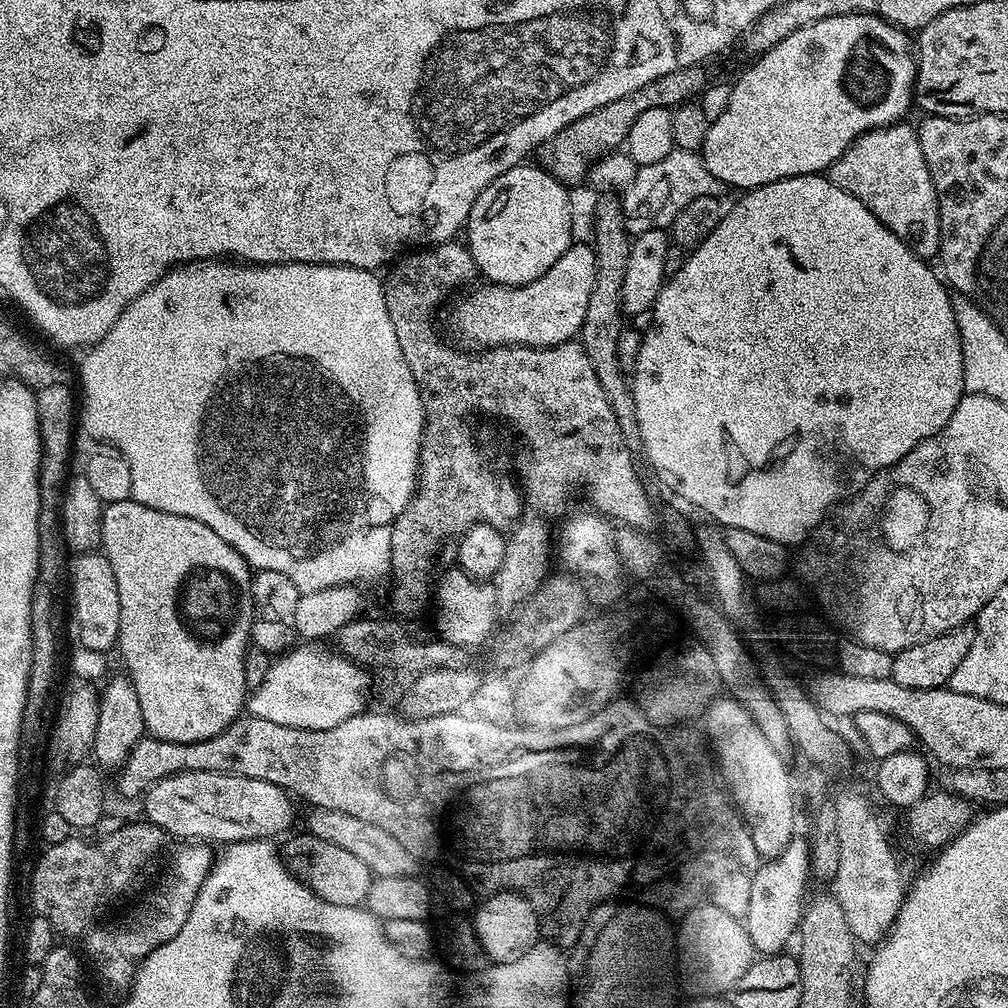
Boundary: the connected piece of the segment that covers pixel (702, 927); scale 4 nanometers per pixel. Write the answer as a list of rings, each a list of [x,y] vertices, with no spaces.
[[[699,903],[694,908],[688,909],[683,913],[680,924],[680,944],[678,940],[678,953],[676,964],[678,967],[678,980],[686,986],[686,990],[691,997],[699,998],[702,996],[719,997],[729,993],[738,982],[739,978],[745,974],[754,959],[754,949],[750,942],[750,934],[744,928],[741,917],[726,914],[713,904]]]

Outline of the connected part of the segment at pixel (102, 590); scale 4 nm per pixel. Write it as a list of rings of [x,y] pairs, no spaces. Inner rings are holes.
[[[99,551],[79,553],[72,564],[72,624],[76,627],[76,644],[86,650],[105,654],[117,647],[120,639],[120,603],[114,566]]]

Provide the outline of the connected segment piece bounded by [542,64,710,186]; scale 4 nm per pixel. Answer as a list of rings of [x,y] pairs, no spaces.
[[[691,64],[678,70],[670,70],[670,74],[654,78],[654,82],[646,82],[646,86],[638,86],[638,90],[626,94],[626,98],[614,98],[614,102],[578,118],[542,145],[544,171],[565,186],[573,186],[583,176],[585,179],[595,161],[609,152],[617,151],[627,141],[631,127],[640,114],[655,108],[673,110],[695,101],[710,83],[706,69],[704,64]]]

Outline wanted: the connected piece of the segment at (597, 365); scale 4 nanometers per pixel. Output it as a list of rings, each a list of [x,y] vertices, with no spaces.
[[[600,200],[596,204],[596,277],[594,290],[590,294],[590,302],[586,306],[586,318],[578,333],[578,343],[584,347],[590,362],[594,366],[594,374],[598,374],[598,382],[602,382],[602,390],[606,390],[606,398],[610,398],[610,410],[614,410],[614,418],[618,418],[618,426],[628,443],[628,449],[636,454],[641,451],[638,422],[634,414],[634,398],[629,377],[622,370],[616,354],[618,352],[618,334],[622,327],[622,309],[620,294],[622,278],[626,278],[626,262],[630,258],[632,240],[624,227],[624,209],[621,201]]]

